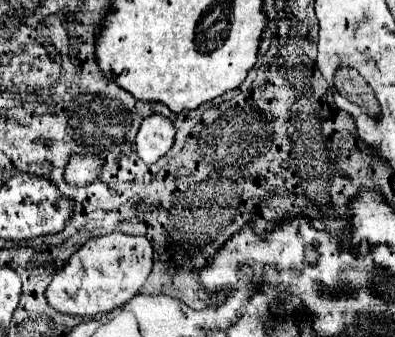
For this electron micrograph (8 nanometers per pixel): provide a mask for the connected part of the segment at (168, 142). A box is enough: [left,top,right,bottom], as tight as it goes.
[135,113,175,165]

